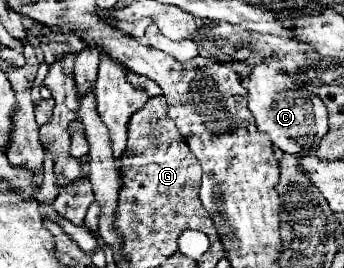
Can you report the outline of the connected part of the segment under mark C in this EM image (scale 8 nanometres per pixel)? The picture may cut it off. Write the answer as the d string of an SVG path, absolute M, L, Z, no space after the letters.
M268 57L252 69L252 75L246 79L248 85L248 109L252 111L258 131L266 133L272 145L284 153L312 155L316 145L328 133L328 113L320 97L312 95L304 87L296 85L290 75L278 69L280 59Z

